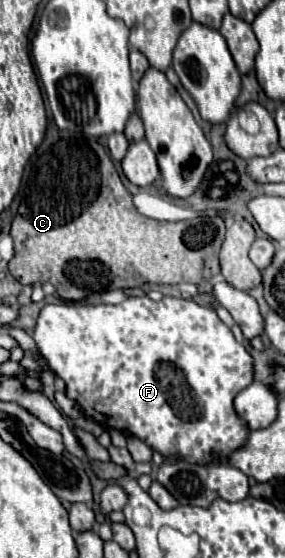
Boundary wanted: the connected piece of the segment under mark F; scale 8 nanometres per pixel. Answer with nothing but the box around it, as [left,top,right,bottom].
[32,296,252,462]

